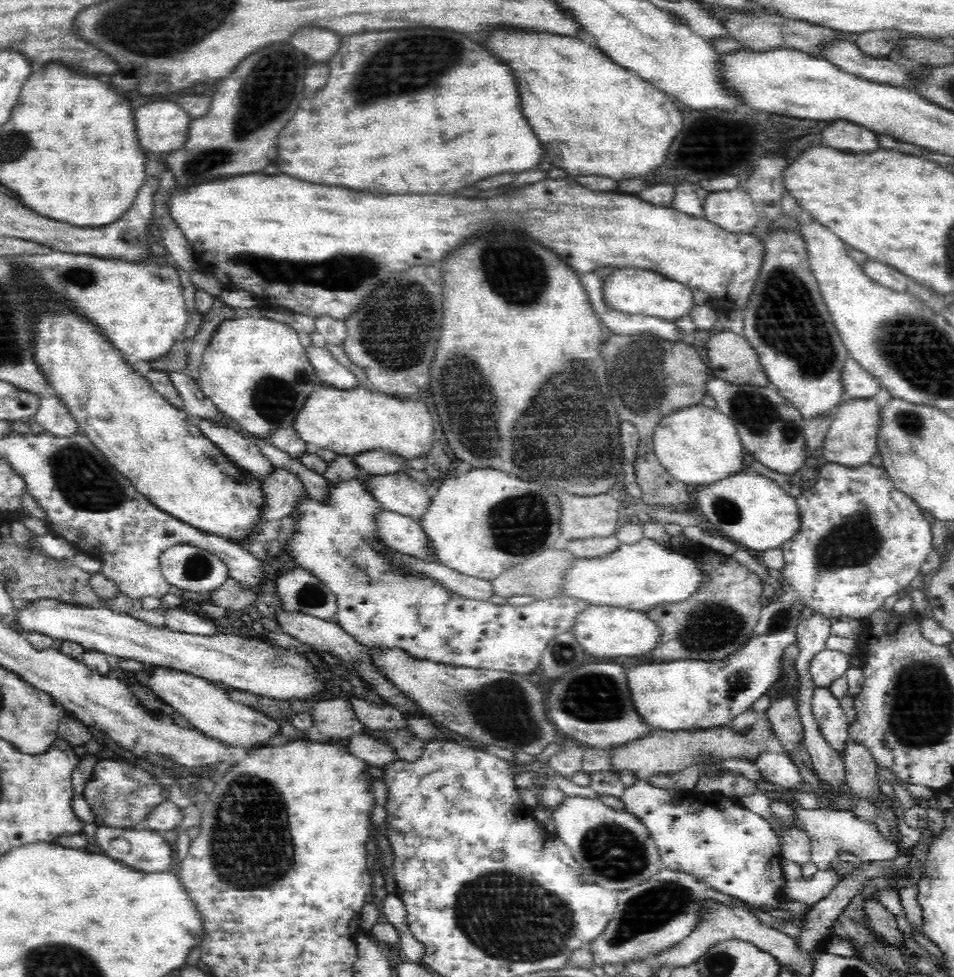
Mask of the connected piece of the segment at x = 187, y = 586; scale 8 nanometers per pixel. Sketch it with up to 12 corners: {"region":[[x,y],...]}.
{"region":[[175,544],[158,558],[165,581],[205,596],[230,579],[213,552]]}

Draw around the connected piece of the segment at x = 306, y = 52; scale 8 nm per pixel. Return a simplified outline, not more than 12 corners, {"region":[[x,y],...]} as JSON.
{"region":[[308,28],[288,44],[312,62],[327,63],[338,52],[341,36]]}

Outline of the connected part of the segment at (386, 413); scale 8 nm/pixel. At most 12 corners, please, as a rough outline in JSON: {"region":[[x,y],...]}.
{"region":[[318,385],[294,428],[345,456],[437,444],[421,399]]}

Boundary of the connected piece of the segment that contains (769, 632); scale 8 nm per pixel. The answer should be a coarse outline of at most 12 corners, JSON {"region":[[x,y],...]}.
{"region":[[827,463],[784,595],[717,659],[627,672],[660,730],[729,726],[784,678],[802,606],[861,619],[914,582],[930,521],[884,469]]}

